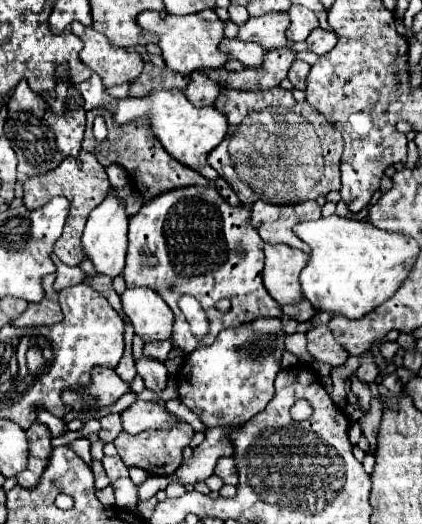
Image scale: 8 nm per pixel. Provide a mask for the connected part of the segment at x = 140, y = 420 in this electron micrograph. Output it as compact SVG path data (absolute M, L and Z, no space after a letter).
M137 399L131 407L127 407L121 413L123 431L137 435L145 429L167 429L171 425L177 425L181 419L167 411L165 405L157 401L141 401Z

